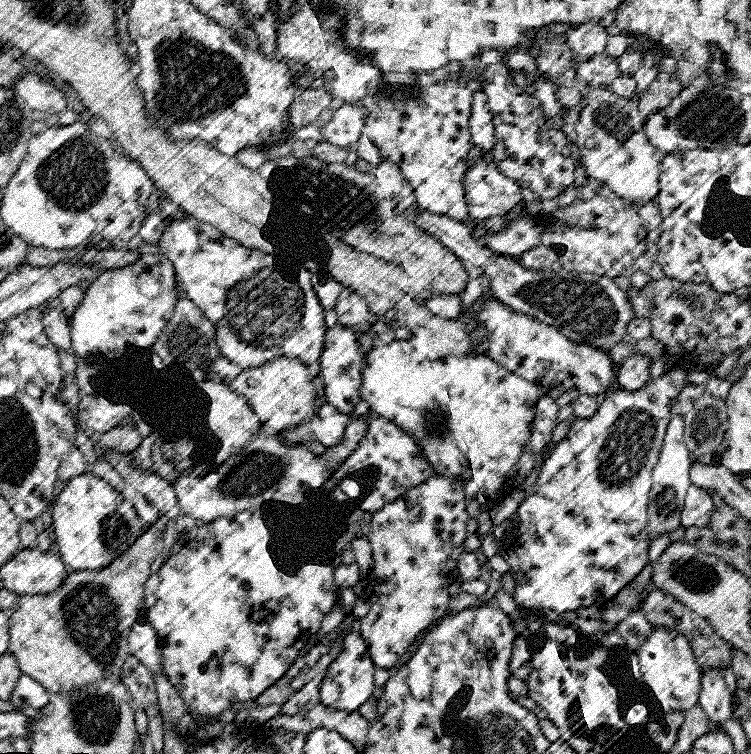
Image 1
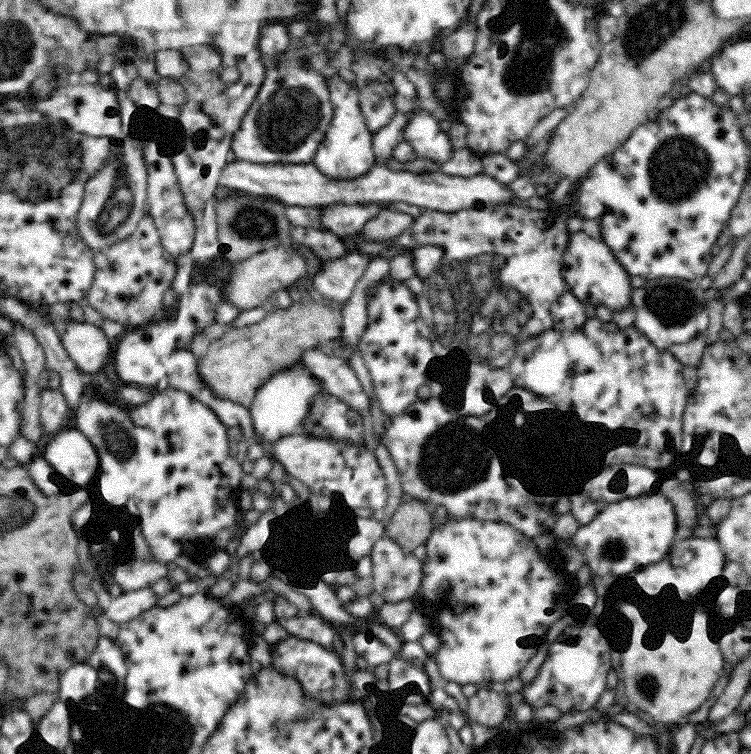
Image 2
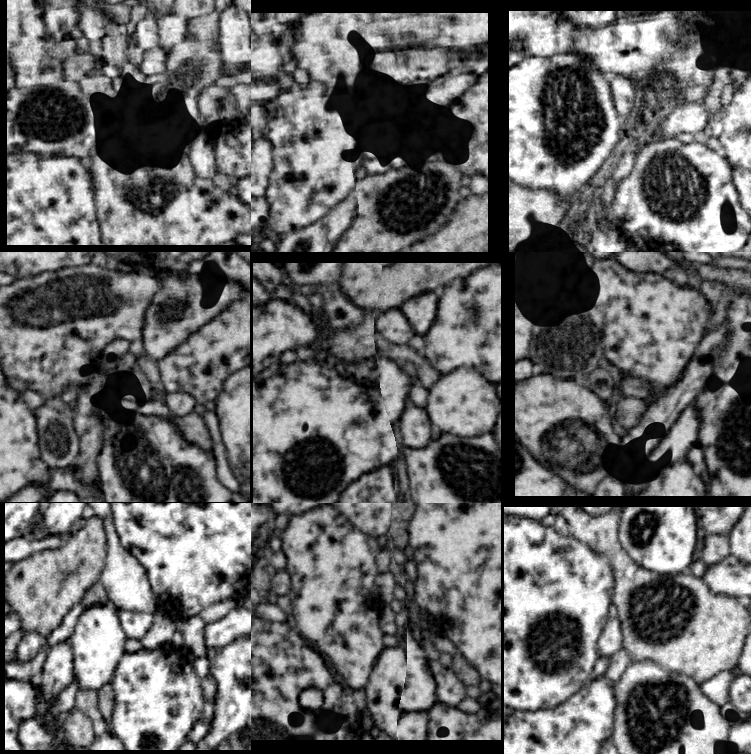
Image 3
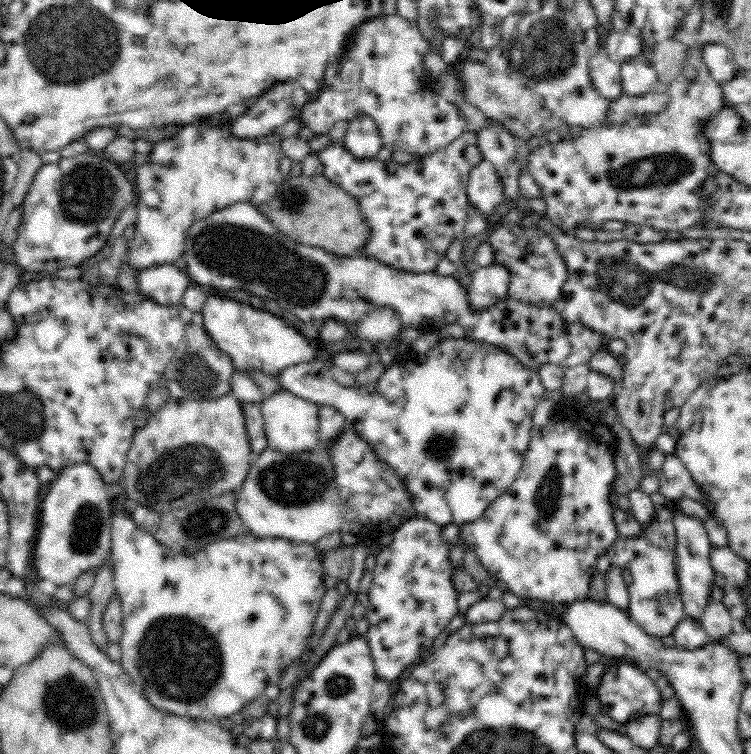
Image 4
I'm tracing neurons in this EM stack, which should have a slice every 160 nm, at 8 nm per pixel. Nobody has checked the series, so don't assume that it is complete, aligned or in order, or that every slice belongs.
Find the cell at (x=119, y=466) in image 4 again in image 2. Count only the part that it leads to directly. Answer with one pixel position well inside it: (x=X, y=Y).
(x=593, y=273)

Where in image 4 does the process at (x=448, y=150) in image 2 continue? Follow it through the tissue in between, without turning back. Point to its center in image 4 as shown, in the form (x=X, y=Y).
(x=361, y=138)

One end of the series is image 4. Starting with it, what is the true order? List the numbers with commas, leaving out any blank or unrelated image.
4, 3, 1, 2

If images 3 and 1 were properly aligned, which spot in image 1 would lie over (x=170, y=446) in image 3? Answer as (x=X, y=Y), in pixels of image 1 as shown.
(x=587, y=446)

